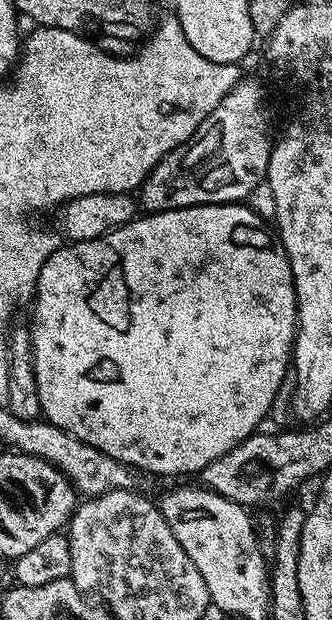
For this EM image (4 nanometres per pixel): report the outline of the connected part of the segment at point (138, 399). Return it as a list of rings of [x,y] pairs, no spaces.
[[[244,202],[227,204],[207,204],[199,207],[175,208],[173,211],[154,211],[135,217],[130,223],[124,223],[119,229],[107,233],[103,237],[94,239],[78,239],[66,242],[66,247],[50,250],[47,261],[43,261],[43,269],[39,269],[39,277],[35,284],[35,294],[33,299],[33,323],[29,327],[29,336],[33,342],[33,368],[35,369],[35,385],[39,385],[39,405],[44,422],[55,425],[71,437],[99,449],[99,453],[107,453],[107,457],[113,457],[123,465],[132,467],[138,472],[150,471],[153,475],[193,475],[196,476],[204,467],[211,465],[223,453],[235,449],[250,435],[258,430],[257,427],[269,415],[269,410],[273,407],[273,402],[277,399],[277,394],[281,391],[281,386],[285,383],[285,374],[291,371],[291,356],[293,353],[293,340],[297,337],[297,294],[293,284],[293,274],[291,273],[291,261],[285,252],[280,238],[272,230],[267,228],[266,220],[262,219],[246,205]]]

